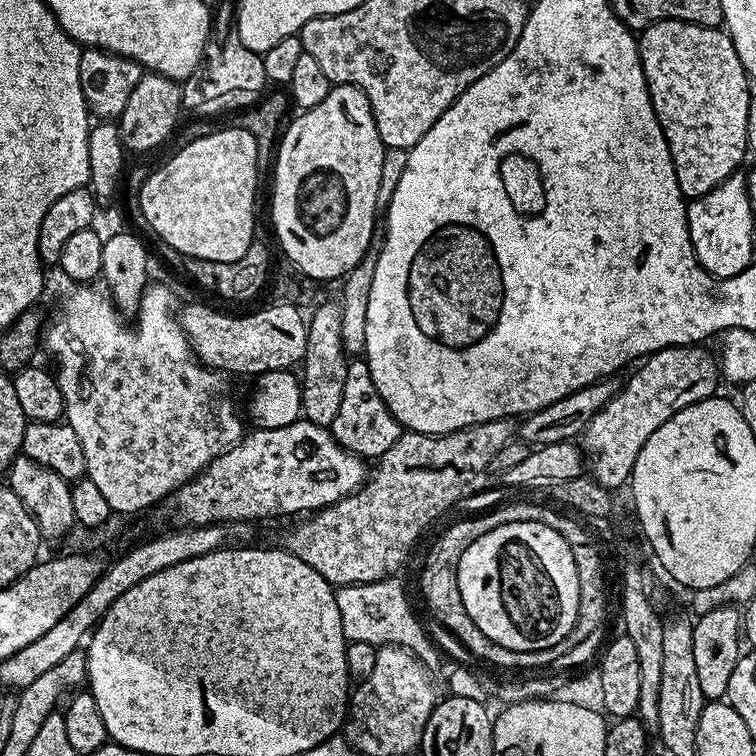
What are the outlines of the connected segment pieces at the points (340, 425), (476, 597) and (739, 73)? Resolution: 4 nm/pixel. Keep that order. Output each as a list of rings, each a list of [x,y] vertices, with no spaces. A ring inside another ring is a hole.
[[[349,359],[346,370],[346,390],[342,390],[342,407],[334,418],[331,429],[332,437],[348,452],[361,458],[379,458],[398,442],[402,426],[390,414],[386,402],[378,394],[374,386],[374,378],[370,374],[367,359]]]
[[[510,522],[482,534],[462,554],[456,571],[462,606],[474,618],[474,626],[490,642],[498,642],[498,646],[515,652],[546,650],[562,642],[578,618],[578,566],[574,562],[573,547],[563,532],[542,526],[542,522]]]
[[[663,20],[657,24],[651,24],[649,28],[643,29],[643,31],[639,33],[638,47],[640,50],[642,70],[648,83],[648,93],[654,106],[654,114],[662,126],[664,137],[668,143],[670,158],[674,162],[674,170],[678,178],[678,186],[682,190],[685,198],[695,198],[710,194],[710,190],[714,190],[714,186],[718,186],[723,180],[730,178],[738,171],[741,167],[740,163],[744,160],[744,155],[749,155],[750,152],[748,143],[746,142],[746,113],[750,106],[750,98],[753,93],[748,89],[748,87],[750,87],[750,81],[746,70],[742,66],[742,62],[738,58],[738,50],[734,50],[734,42],[728,37],[727,31],[721,30],[720,28],[698,26],[685,20]]]

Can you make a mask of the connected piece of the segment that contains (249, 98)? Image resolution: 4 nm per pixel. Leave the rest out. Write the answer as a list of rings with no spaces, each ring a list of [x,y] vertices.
[[[238,38],[231,39],[224,40],[221,44],[213,43],[205,51],[200,65],[182,81],[180,98],[183,107],[187,111],[189,108],[192,114],[208,114],[219,109],[221,105],[251,105],[253,102],[259,101],[262,93],[269,87],[263,55],[250,50],[250,46],[246,46]]]

